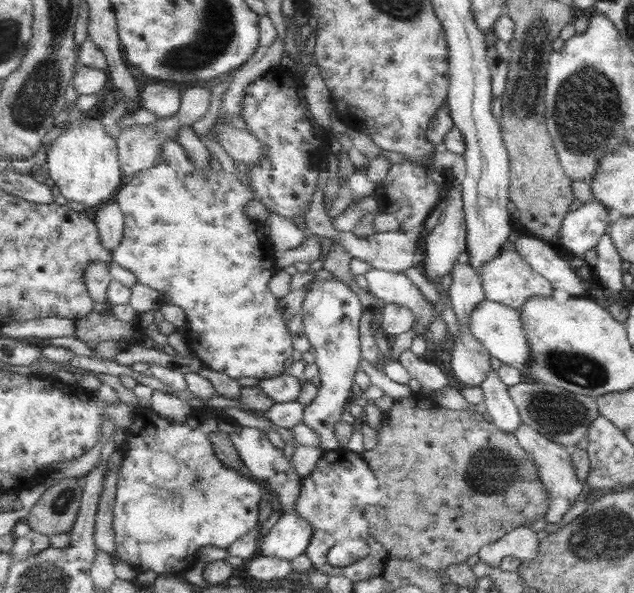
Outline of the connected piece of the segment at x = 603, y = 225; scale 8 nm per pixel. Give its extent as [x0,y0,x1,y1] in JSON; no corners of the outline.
[558,200,613,257]

